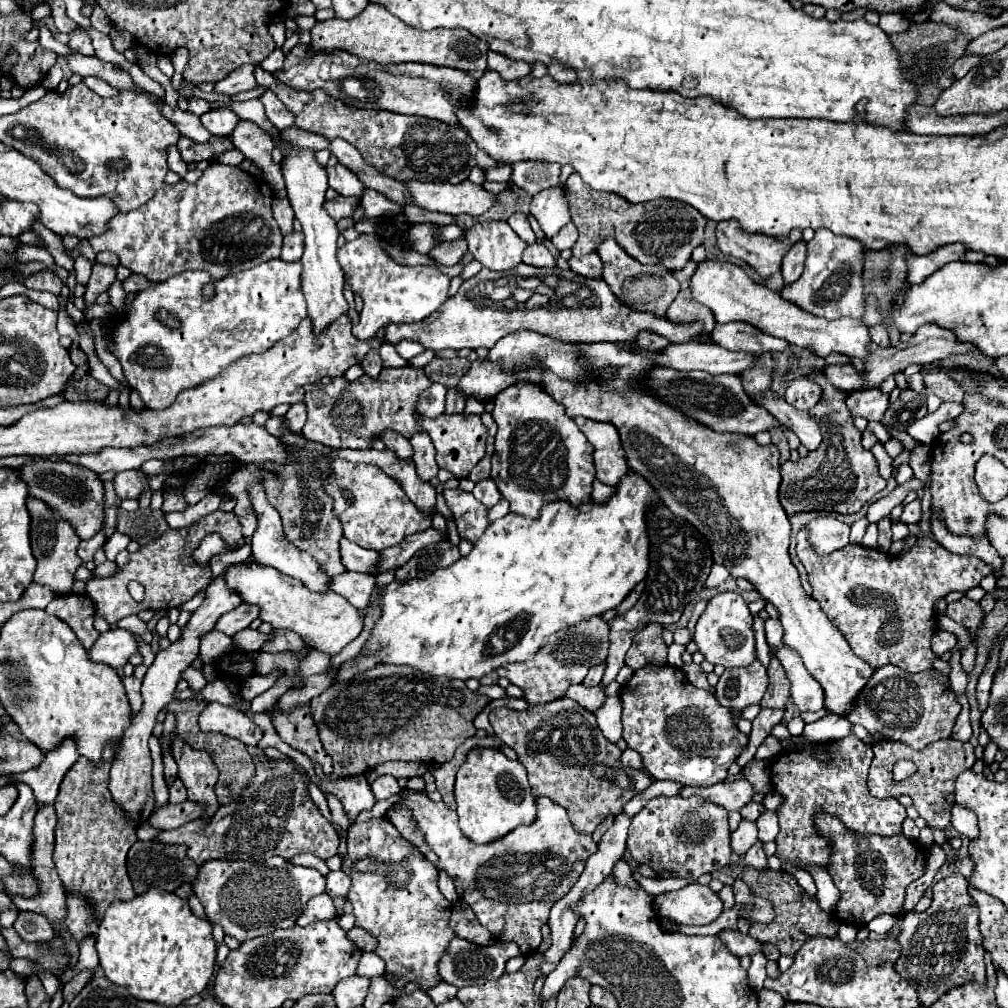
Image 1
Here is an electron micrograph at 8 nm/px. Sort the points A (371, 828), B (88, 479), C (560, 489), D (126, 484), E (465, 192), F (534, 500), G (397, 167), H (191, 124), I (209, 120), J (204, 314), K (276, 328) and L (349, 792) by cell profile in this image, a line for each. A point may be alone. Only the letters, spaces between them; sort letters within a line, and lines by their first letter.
A
B
C F
D
E
G
H
I
J K
L

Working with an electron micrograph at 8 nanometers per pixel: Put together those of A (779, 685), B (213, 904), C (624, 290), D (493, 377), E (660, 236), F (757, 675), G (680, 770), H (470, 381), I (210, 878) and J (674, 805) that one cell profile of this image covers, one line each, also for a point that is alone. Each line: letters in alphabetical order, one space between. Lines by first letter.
A
B I
C
D H
E
F
G
J

